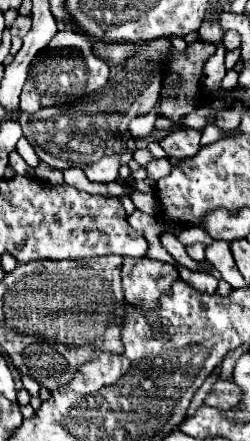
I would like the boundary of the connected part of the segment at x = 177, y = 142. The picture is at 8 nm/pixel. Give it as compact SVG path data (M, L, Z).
M176 129L168 133L160 145L168 151L170 157L192 157L198 151L202 129Z

